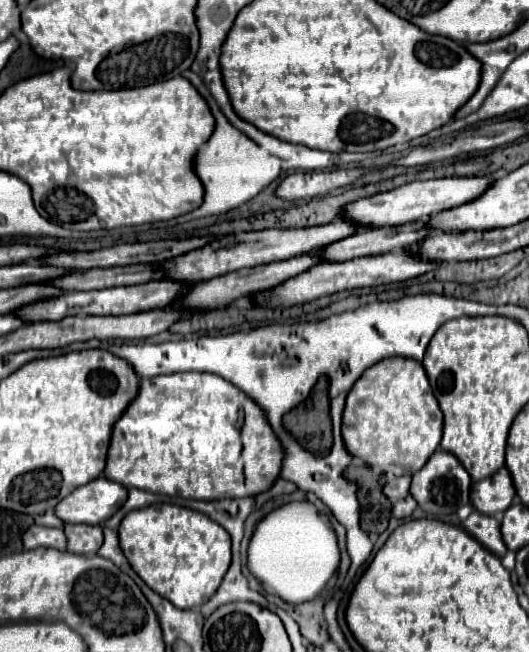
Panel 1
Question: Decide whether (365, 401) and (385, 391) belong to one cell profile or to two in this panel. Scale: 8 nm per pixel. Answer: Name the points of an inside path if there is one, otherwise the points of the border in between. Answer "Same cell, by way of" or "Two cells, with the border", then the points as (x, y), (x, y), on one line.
Same cell, by way of (376, 396)

